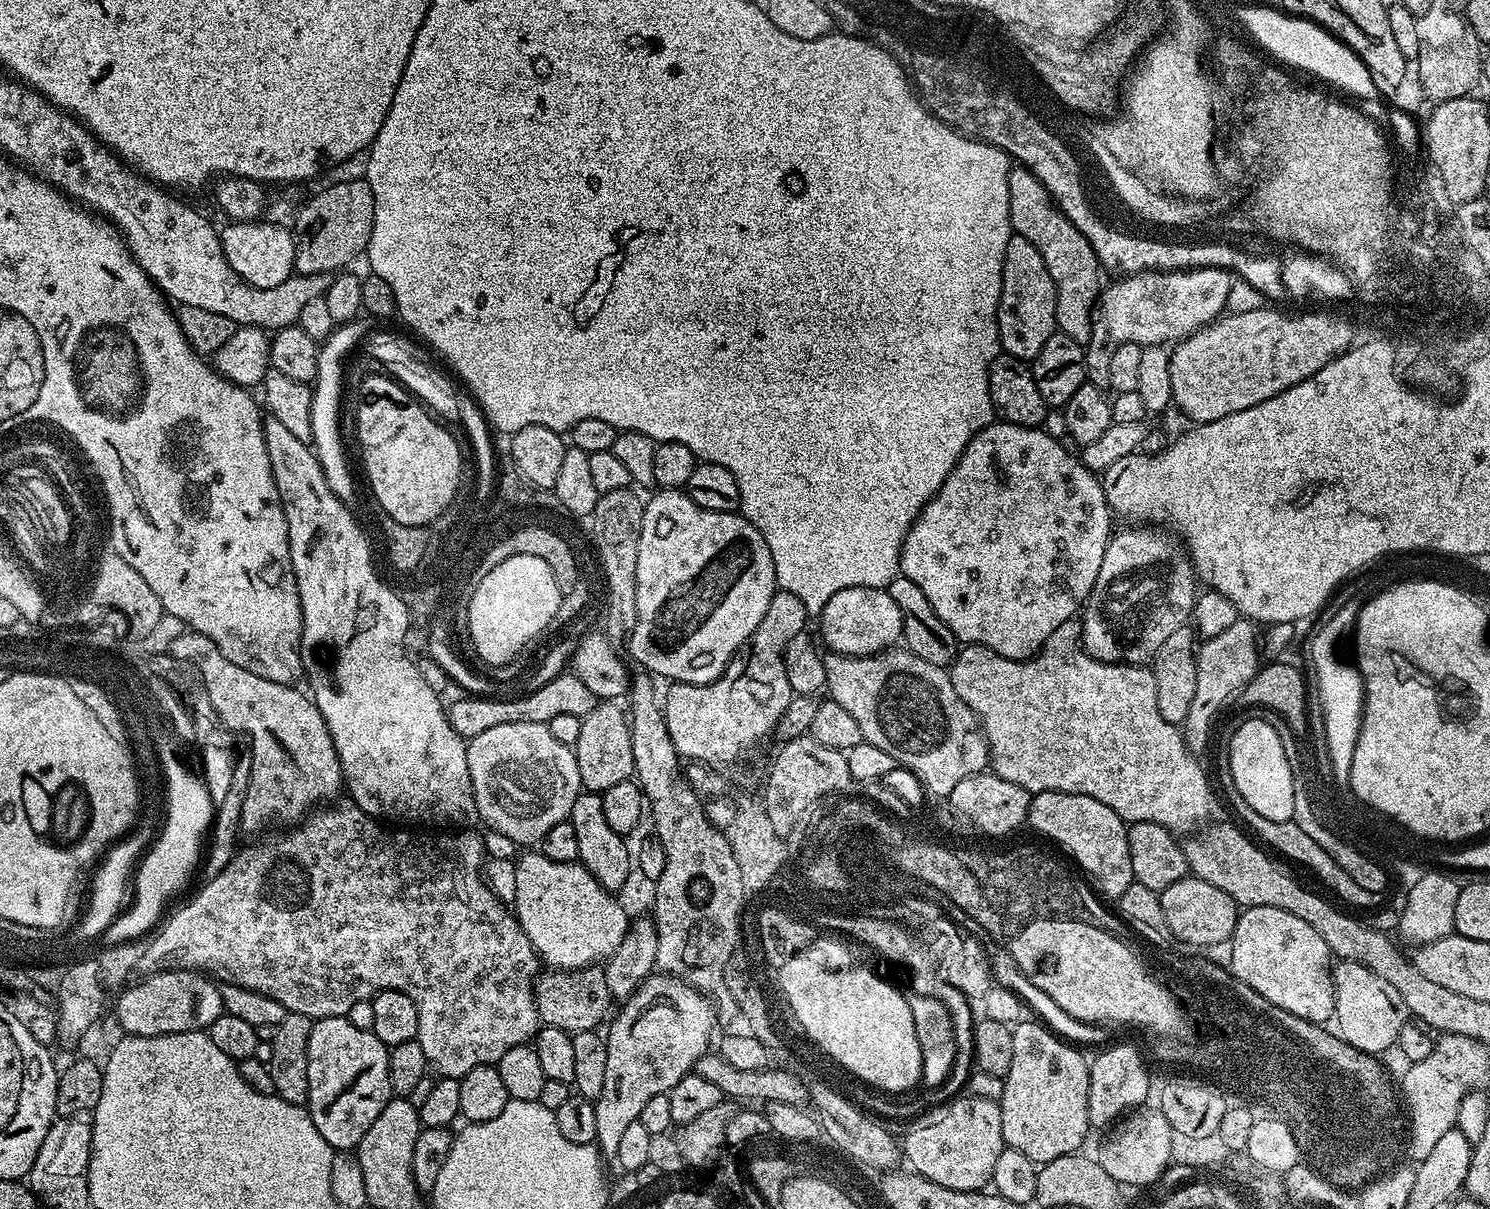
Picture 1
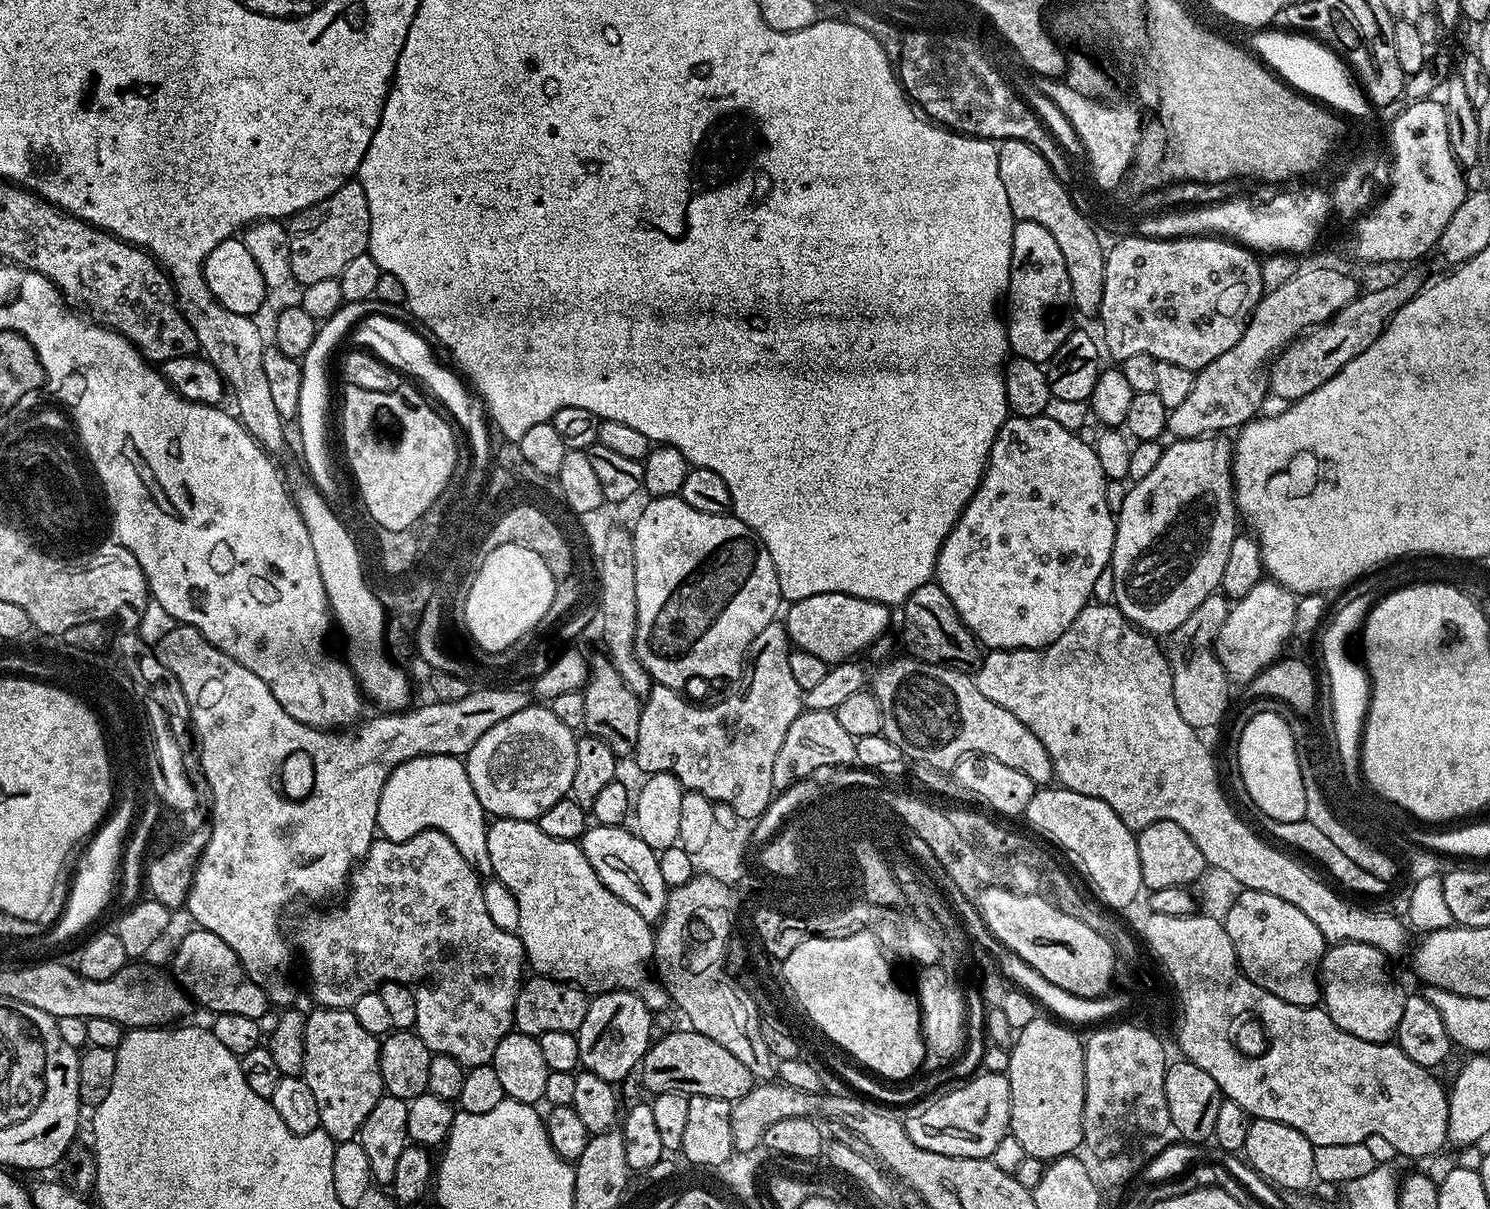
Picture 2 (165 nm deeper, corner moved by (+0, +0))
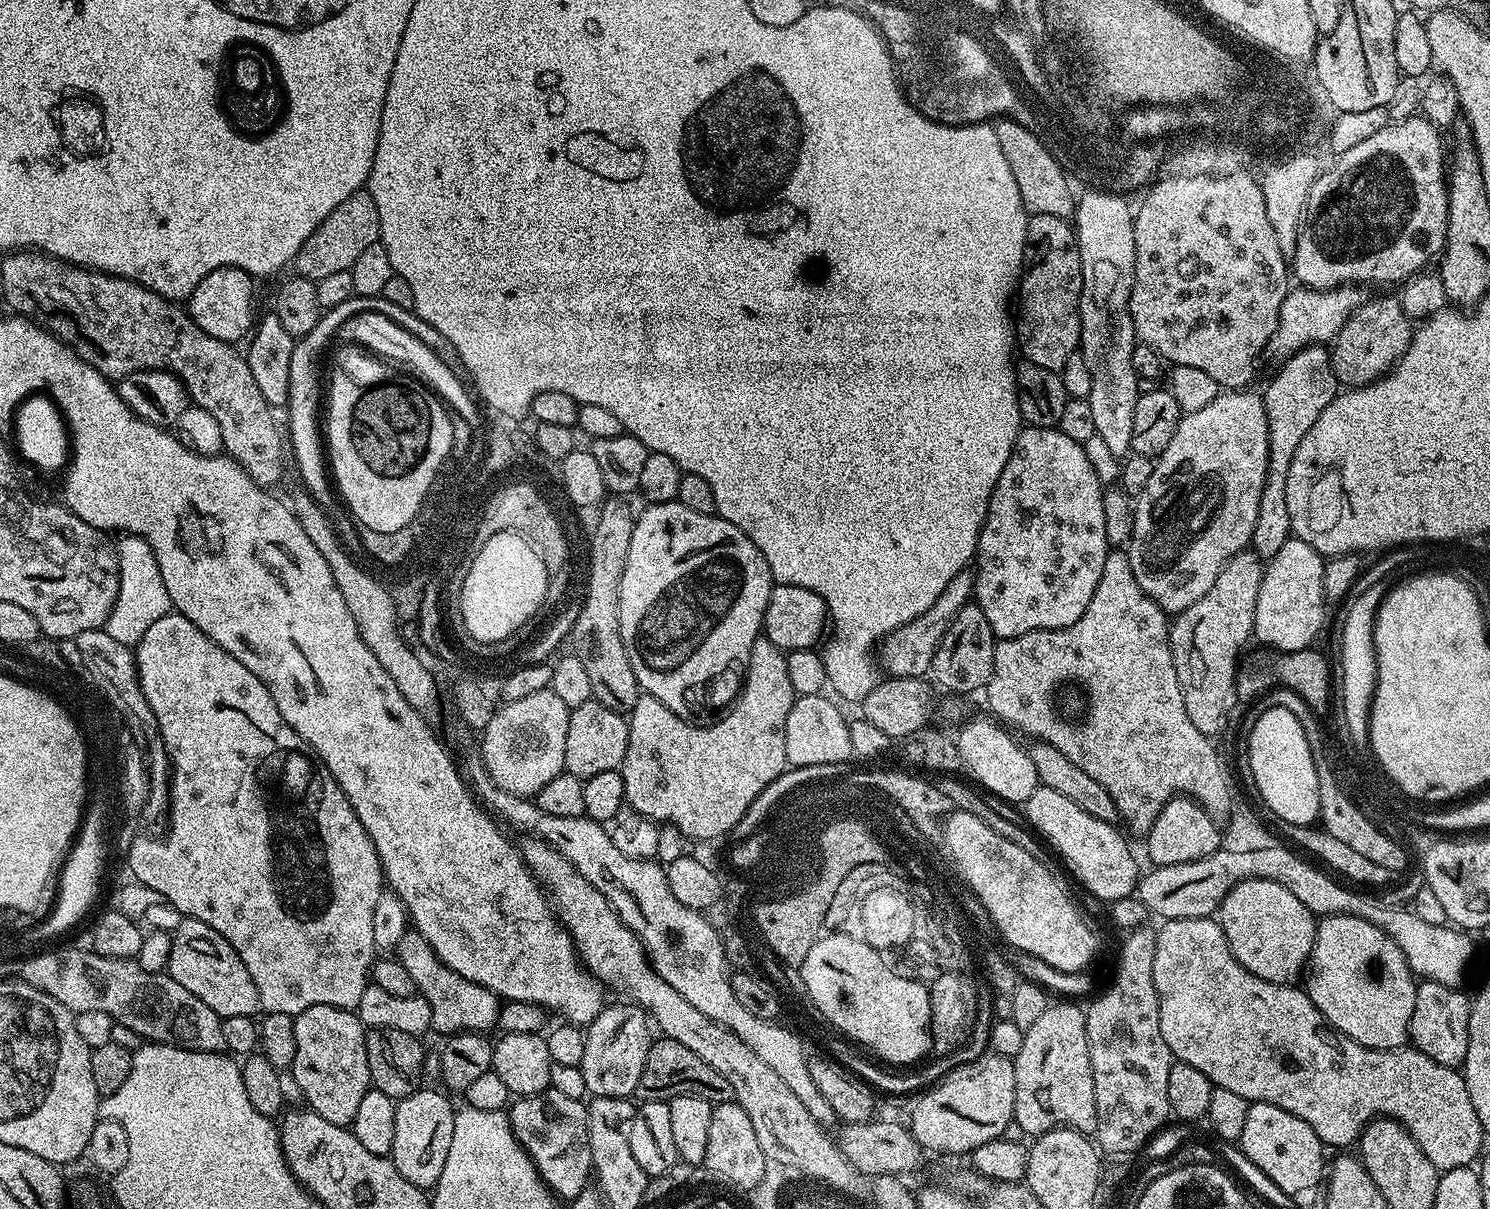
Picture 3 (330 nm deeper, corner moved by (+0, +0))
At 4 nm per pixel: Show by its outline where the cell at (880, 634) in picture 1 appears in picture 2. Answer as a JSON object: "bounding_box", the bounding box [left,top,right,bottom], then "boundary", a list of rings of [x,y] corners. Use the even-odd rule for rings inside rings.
{"bounding_box":[782,594,889,664],"boundary":[[[810,594],[810,598],[791,601],[782,616],[782,623],[788,632],[788,638],[799,651],[814,654],[827,664],[842,664],[846,660],[859,657],[863,648],[868,648],[888,628],[889,605],[879,604],[866,598],[854,598],[850,594]]]}

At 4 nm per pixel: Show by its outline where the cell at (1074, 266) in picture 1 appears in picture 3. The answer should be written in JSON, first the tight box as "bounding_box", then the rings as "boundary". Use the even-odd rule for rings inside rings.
{"bounding_box":[994,118,1078,220],"boundary":[[[1000,118],[995,121],[994,127],[998,134],[998,146],[1002,146],[1002,154],[1010,165],[1010,174],[1014,174],[1014,182],[1018,182],[1018,194],[1022,194],[1025,208],[1033,216],[1054,214],[1054,218],[1068,220],[1075,213],[1078,200],[1075,195],[1072,197],[1073,181],[1056,160],[1052,148],[1044,144],[1027,123],[1019,120]]]}

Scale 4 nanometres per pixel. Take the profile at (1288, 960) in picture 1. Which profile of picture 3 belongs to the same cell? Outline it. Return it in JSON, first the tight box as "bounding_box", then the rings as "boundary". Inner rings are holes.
{"bounding_box":[1218,880,1318,984],"boundary":[[[1269,880],[1238,882],[1228,891],[1226,898],[1220,904],[1218,919],[1234,958],[1238,958],[1238,962],[1246,966],[1250,974],[1266,982],[1292,984],[1295,976],[1305,971],[1308,957],[1312,954],[1318,920],[1311,910],[1302,906],[1302,902],[1298,902],[1298,898],[1294,898],[1294,894],[1290,894],[1290,890],[1286,890],[1286,886],[1278,886],[1278,882]]]}

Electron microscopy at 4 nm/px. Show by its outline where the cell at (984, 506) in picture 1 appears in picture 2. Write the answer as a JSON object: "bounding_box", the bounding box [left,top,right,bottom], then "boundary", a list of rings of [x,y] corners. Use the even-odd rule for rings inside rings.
{"bounding_box":[934,415,1116,650],"boundary":[[[1009,415],[1002,430],[998,430],[994,446],[988,455],[988,465],[984,467],[984,476],[976,488],[976,493],[962,510],[956,525],[950,530],[946,542],[942,542],[940,553],[936,559],[934,573],[935,583],[946,590],[946,598],[954,606],[958,618],[975,634],[976,639],[988,650],[1007,650],[1010,648],[1045,648],[1054,643],[1078,618],[1078,614],[1093,599],[1092,591],[1100,580],[1100,575],[1109,571],[1114,550],[1114,534],[1116,533],[1116,518],[1114,508],[1108,505],[1108,487],[1110,481],[1102,470],[1102,462],[1098,462],[1095,447],[1082,442],[1077,433],[1058,426],[1048,416],[1018,416]]]}

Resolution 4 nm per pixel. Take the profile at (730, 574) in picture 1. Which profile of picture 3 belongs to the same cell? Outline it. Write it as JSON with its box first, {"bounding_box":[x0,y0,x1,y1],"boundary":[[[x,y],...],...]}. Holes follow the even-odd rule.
{"bounding_box":[620,499,774,728],"boundary":[[[677,499],[665,504],[648,504],[645,512],[635,517],[630,538],[630,554],[626,554],[626,570],[622,574],[622,590],[620,591],[620,629],[622,630],[622,646],[626,646],[626,658],[630,658],[630,666],[634,670],[634,678],[640,683],[641,689],[647,695],[658,698],[662,706],[669,708],[678,718],[688,724],[696,724],[700,728],[708,728],[716,723],[735,705],[736,697],[744,687],[744,678],[748,675],[748,659],[750,646],[761,636],[764,627],[766,606],[770,602],[770,594],[774,587],[772,571],[768,568],[766,558],[730,522],[726,522],[718,515],[707,516],[690,510],[690,506],[682,506]]]}

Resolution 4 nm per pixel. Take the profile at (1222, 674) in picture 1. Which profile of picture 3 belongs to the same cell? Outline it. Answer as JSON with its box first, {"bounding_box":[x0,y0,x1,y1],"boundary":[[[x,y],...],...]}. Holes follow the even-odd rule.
{"bounding_box":[1252,538,1325,652],"boundary":[[[1290,538],[1278,550],[1278,554],[1267,561],[1262,586],[1258,590],[1258,602],[1254,606],[1254,626],[1252,635],[1261,645],[1276,648],[1279,652],[1293,652],[1303,648],[1311,648],[1317,642],[1316,635],[1324,628],[1324,587],[1322,574],[1324,573],[1325,557],[1301,540]]]}

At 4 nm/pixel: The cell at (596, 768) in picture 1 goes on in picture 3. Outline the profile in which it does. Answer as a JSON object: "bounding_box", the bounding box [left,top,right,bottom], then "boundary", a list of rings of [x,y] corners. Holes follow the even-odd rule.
{"bounding_box":[570,498,642,714],"boundary":[[[608,498],[605,499],[604,505],[606,511],[604,512],[604,518],[600,522],[600,529],[596,533],[596,544],[593,549],[593,566],[592,566],[592,582],[588,588],[583,589],[582,596],[584,596],[584,602],[579,605],[580,613],[578,618],[573,622],[573,626],[570,629],[570,635],[572,635],[572,644],[574,647],[574,655],[582,662],[582,666],[585,667],[590,677],[590,690],[592,691],[592,699],[602,702],[602,706],[606,706],[610,710],[619,712],[621,714],[631,713],[634,702],[638,702],[638,698],[642,694],[640,683],[634,678],[634,670],[630,666],[630,658],[626,658],[626,646],[622,646],[622,630],[620,629],[620,591],[622,590],[622,574],[626,570],[626,554],[630,554],[630,538],[632,537],[632,525],[634,523],[634,512],[631,512],[626,505],[623,504],[623,499],[620,498]]]}

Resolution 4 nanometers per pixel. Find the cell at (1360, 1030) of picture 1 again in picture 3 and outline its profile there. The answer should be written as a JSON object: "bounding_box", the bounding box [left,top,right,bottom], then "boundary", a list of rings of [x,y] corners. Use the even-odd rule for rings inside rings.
{"bounding_box":[1306,914,1417,1048],"boundary":[[[1338,914],[1317,923],[1312,954],[1306,965],[1306,991],[1332,1027],[1367,1048],[1403,1048],[1408,1040],[1410,1014],[1414,1014],[1417,977],[1413,976],[1398,942],[1366,918]]]}

